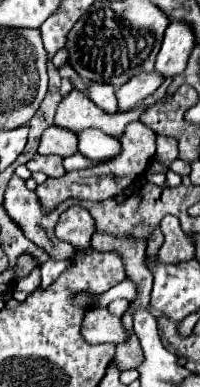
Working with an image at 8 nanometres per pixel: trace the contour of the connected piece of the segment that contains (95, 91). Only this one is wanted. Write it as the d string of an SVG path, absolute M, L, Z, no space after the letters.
M91 82L89 86L89 98L99 106L103 108L105 112L113 114L117 112L117 98L115 98L115 88L111 88L109 84L97 84L97 82Z

